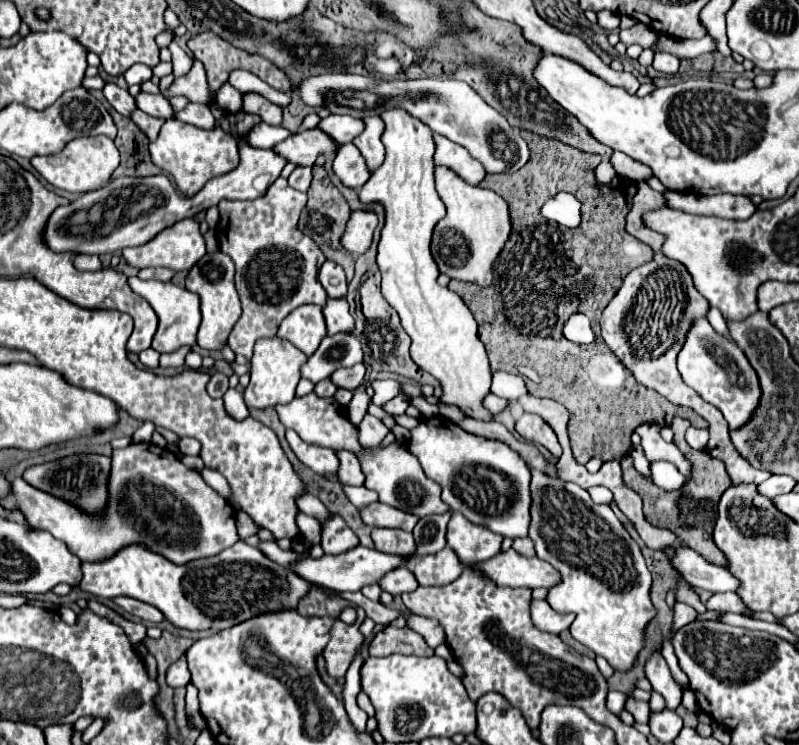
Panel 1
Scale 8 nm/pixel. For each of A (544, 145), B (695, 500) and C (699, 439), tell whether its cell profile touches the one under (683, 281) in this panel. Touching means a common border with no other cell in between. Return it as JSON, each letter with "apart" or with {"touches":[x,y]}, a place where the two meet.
{"A":{"touches":[645,385]},"B":{"touches":[721,462]},"C":{"touches":[708,438]}}

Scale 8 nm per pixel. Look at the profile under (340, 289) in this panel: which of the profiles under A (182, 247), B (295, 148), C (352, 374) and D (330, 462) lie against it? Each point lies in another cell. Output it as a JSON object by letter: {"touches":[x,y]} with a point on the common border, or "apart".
{"A":"apart","B":"apart","C":"apart","D":"apart"}

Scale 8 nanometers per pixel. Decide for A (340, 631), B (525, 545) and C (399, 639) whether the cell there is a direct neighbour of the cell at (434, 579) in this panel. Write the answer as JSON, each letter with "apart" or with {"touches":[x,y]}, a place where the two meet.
{"A":"apart","B":"apart","C":"apart"}

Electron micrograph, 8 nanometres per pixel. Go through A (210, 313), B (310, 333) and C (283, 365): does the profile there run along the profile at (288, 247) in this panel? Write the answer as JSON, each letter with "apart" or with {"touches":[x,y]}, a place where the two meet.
{"A":{"touches":[236,291]},"B":{"touches":[295,309]},"C":{"touches":[260,338]}}

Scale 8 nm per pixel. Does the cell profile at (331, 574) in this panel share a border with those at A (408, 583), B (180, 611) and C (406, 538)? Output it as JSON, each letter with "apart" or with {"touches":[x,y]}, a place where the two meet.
{"A":{"touches":[392,570]},"B":{"touches":[299,575]},"C":{"touches":[390,553]}}

